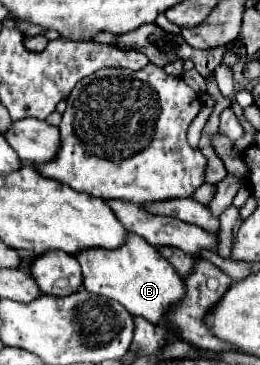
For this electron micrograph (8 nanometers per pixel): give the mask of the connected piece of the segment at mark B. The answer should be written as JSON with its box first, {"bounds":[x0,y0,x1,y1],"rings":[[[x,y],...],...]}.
{"bounds":[76,234,184,328],"rings":[[[128,234],[128,242],[118,250],[84,250],[76,256],[84,272],[84,286],[88,292],[120,302],[132,316],[142,316],[154,326],[170,328],[172,308],[184,300],[184,282],[182,276],[174,270],[162,254],[150,246],[144,238]]]}

